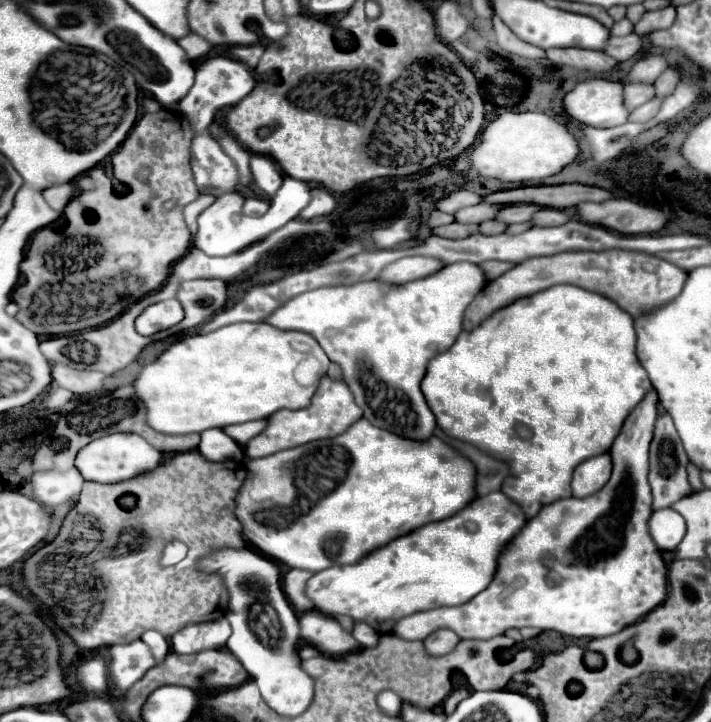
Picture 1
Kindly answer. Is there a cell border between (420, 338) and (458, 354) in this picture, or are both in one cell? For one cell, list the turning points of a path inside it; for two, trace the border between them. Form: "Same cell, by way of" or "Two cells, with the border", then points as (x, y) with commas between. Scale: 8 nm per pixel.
Two cells, with the border (426, 400), (424, 393), (421, 391), (421, 381), (427, 372), (428, 364), (432, 361), (432, 358), (451, 348), (463, 331)

